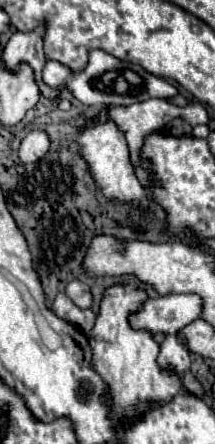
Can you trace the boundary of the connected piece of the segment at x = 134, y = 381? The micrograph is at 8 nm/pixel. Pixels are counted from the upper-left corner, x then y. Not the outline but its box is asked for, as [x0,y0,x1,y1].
[88,285,182,417]

